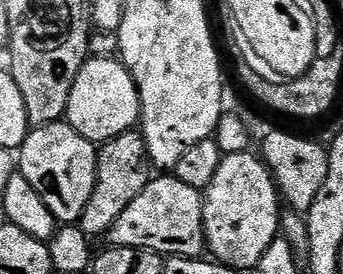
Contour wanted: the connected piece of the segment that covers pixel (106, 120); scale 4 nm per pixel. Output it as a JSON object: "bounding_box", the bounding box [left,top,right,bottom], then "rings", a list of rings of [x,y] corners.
{"bounding_box":[64,58,142,145],"rings":[[[87,58],[72,85],[64,119],[72,129],[76,129],[76,133],[80,133],[80,137],[84,137],[89,143],[101,145],[112,137],[120,137],[120,133],[135,130],[142,117],[142,106],[138,87],[127,67],[117,58],[94,58]]]}

